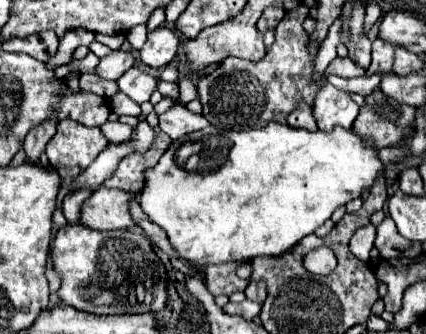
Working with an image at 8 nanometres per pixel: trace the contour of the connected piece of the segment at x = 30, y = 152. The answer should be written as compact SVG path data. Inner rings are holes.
M48 120L46 124L42 124L42 126L38 126L38 128L34 128L30 132L28 142L24 144L24 148L26 148L26 162L28 164L40 164L40 154L44 152L44 146L54 136L54 132L56 132L54 120Z

